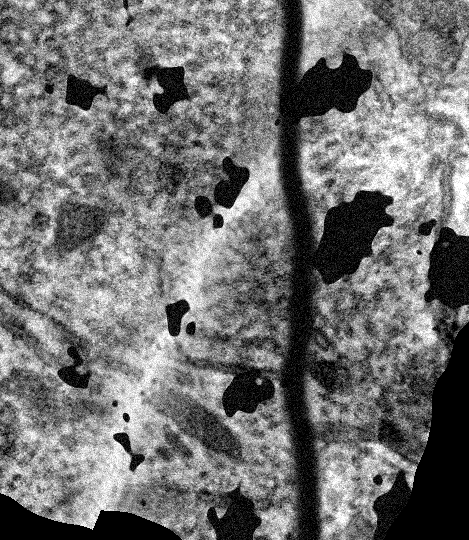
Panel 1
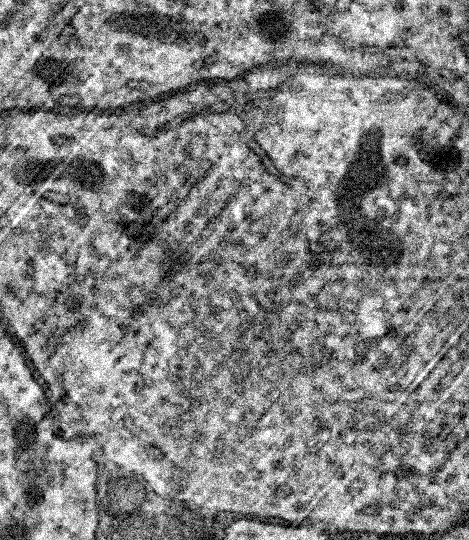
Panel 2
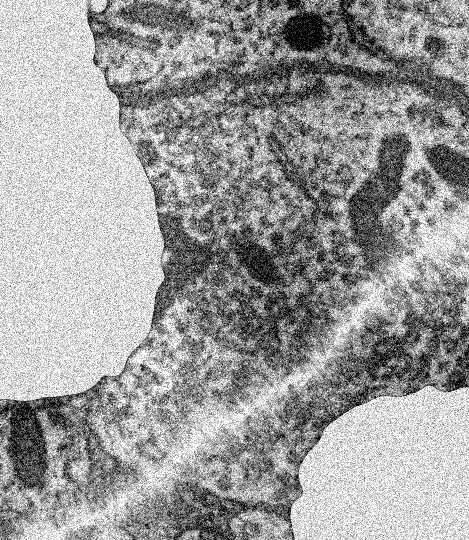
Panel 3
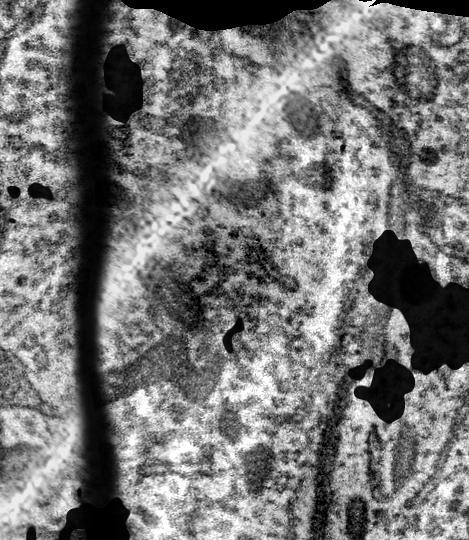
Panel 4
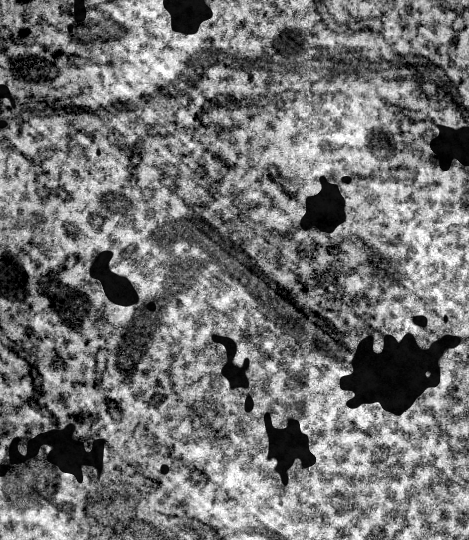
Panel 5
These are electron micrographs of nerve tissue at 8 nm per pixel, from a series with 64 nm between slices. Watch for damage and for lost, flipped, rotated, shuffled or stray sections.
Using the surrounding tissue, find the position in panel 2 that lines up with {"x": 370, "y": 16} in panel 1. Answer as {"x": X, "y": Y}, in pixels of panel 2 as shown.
{"x": 186, "y": 495}

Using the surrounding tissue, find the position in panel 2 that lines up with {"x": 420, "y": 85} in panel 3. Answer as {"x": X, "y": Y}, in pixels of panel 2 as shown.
{"x": 393, "y": 68}

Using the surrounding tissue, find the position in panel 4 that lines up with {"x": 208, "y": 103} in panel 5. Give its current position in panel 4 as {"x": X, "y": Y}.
{"x": 344, "y": 355}

